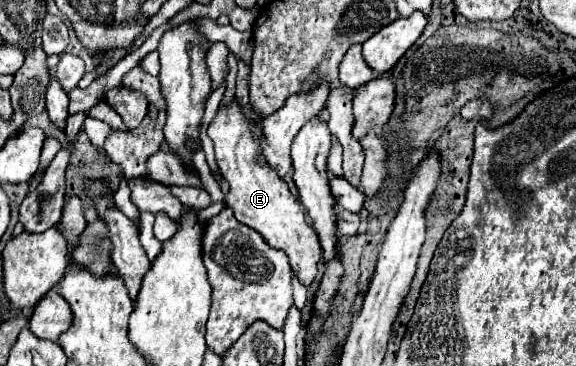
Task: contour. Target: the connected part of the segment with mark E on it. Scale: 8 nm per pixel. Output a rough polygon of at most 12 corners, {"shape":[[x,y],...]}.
{"shape":[[238,101],[208,125],[226,205],[308,287],[320,241]]}

